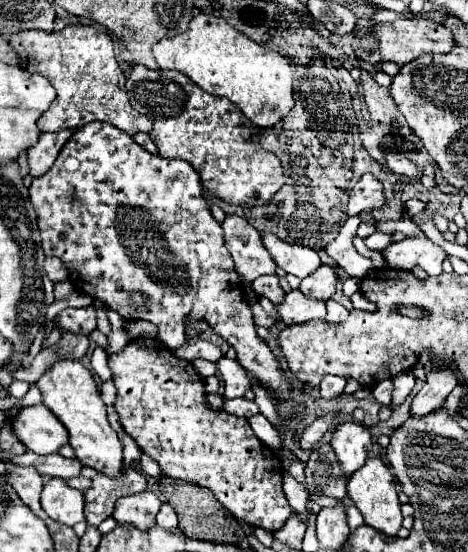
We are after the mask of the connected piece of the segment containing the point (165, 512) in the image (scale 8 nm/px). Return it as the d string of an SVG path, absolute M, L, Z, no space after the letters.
M162 504L160 512L158 512L158 516L156 516L156 522L158 522L158 526L162 526L162 528L166 528L166 530L170 530L170 528L176 528L176 526L178 526L176 512L174 512L168 504Z

